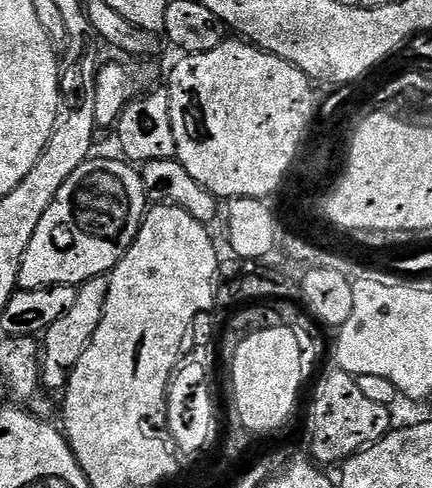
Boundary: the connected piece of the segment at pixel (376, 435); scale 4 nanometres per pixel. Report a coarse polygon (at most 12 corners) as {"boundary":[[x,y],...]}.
{"boundary":[[331,368],[314,386],[305,441],[323,467],[390,433],[391,407]]}

